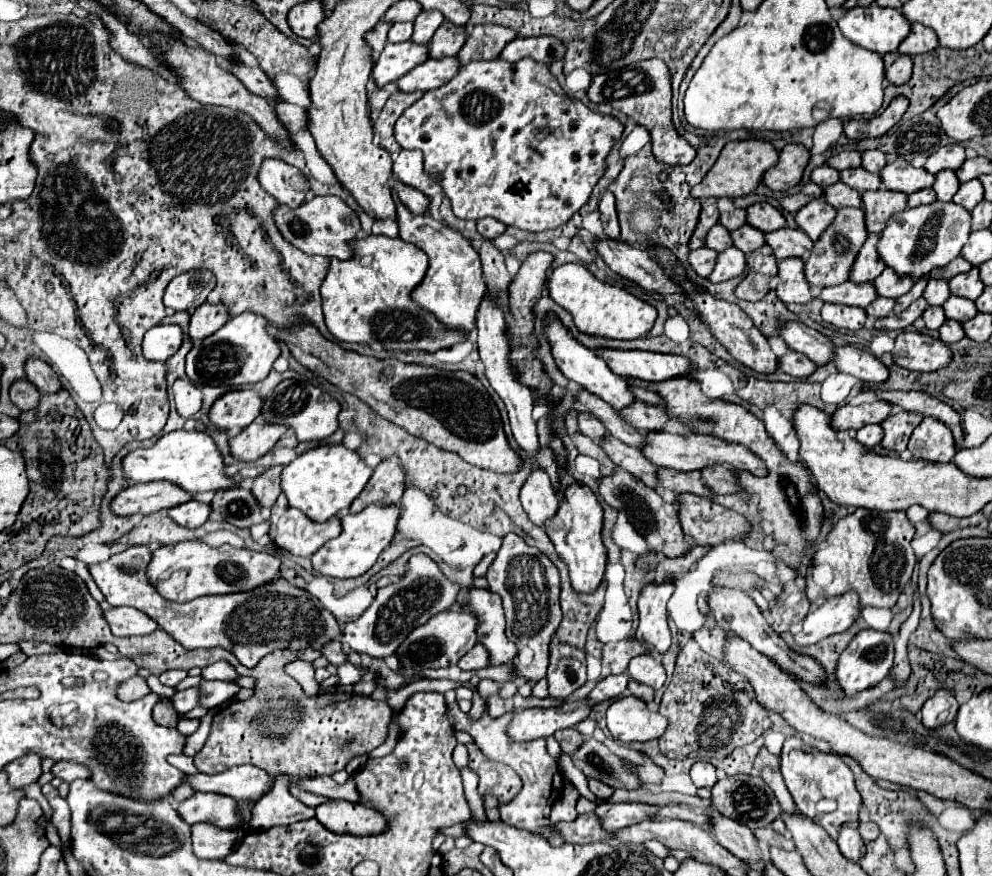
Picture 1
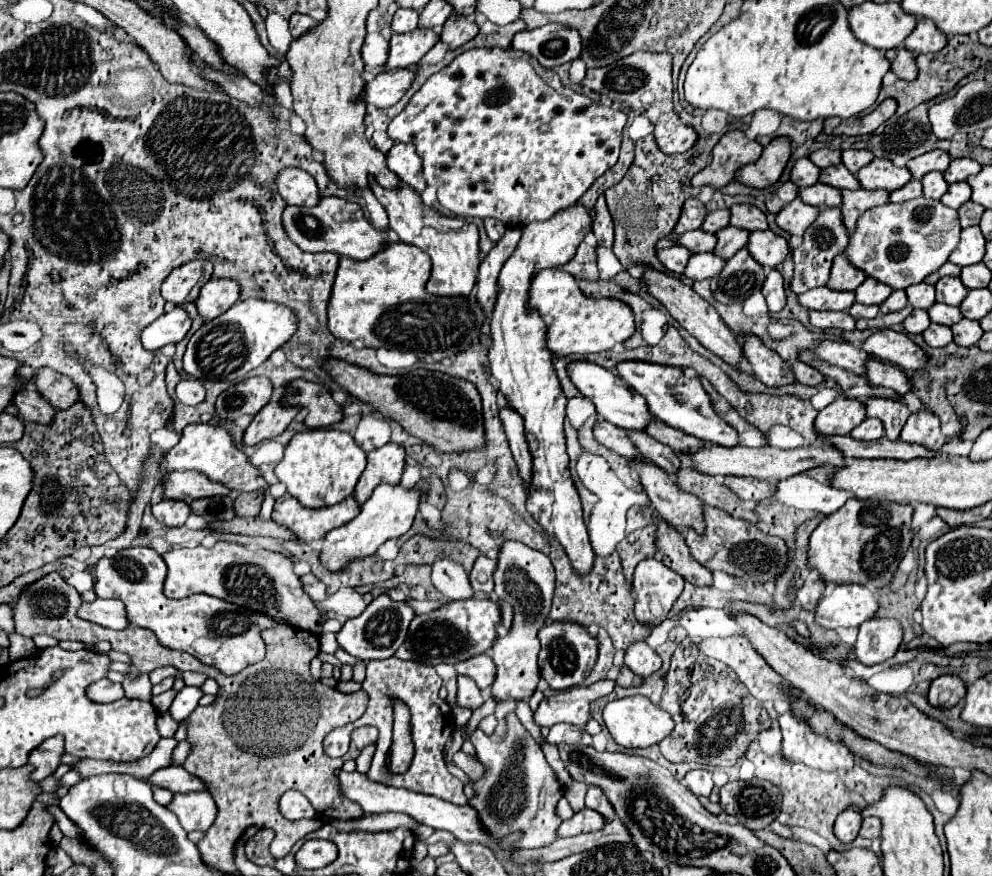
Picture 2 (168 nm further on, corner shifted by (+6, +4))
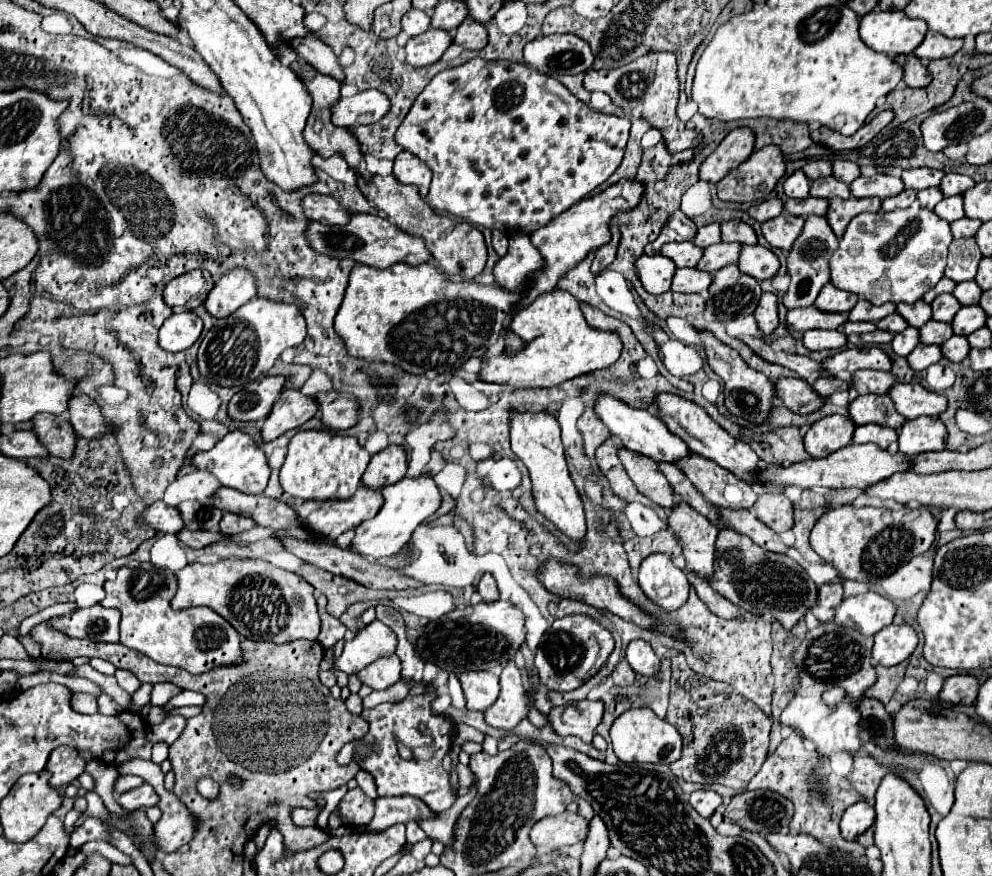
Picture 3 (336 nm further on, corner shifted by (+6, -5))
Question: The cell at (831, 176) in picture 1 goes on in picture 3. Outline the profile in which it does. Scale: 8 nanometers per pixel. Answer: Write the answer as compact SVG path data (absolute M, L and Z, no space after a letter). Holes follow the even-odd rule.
M796 170L786 182L784 182L784 192L788 198L808 198L810 196L810 180L808 176L802 174L802 170Z

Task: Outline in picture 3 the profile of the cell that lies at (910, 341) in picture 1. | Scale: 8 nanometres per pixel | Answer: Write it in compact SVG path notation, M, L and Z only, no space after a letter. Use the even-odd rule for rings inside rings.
M854 346L846 348L824 362L830 374L836 378L848 378L858 368L872 368L872 370L892 370L890 356L878 346Z

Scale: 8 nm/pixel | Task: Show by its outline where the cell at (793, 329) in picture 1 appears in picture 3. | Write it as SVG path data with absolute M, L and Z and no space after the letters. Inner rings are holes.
M856 370L852 372L852 380L860 386L864 386L864 390L874 392L874 394L886 394L886 390L890 390L890 386L898 380L892 372L882 372L882 370Z

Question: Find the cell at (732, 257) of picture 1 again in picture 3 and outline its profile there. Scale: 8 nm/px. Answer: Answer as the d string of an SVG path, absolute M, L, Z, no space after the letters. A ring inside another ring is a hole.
M678 268L674 274L674 282L672 282L672 290L674 292L684 292L684 294L692 294L692 292L702 292L712 284L712 274L702 272L702 270L688 270L688 268Z

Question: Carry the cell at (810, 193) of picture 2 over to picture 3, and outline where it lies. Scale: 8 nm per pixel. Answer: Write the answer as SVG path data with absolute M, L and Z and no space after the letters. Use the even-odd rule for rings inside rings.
M804 198L804 200L786 200L784 208L794 214L794 216L810 216L810 214L816 214L816 216L826 216L828 212L828 200L824 198Z

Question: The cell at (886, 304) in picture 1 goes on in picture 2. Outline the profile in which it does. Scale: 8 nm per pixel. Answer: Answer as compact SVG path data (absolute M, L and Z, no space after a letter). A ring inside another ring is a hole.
M854 303L854 305L848 309L848 313L850 313L854 319L874 319L874 317L878 317L880 309L878 309L878 305L860 305L860 303Z

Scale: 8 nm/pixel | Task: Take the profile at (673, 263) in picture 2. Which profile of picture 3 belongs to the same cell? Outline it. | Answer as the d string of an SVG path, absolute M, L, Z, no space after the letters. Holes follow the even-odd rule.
M644 254L636 260L636 270L638 270L642 286L650 294L662 294L662 292L670 290L676 266L672 260L668 260L662 254L656 254L656 256Z

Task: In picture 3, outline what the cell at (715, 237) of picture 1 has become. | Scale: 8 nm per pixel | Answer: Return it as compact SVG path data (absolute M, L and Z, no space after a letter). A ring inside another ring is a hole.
M672 242L664 244L660 254L674 260L678 268L694 268L700 262L704 250L698 248L694 242Z

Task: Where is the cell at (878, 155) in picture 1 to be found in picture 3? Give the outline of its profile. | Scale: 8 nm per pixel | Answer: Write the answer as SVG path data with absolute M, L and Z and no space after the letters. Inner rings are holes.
M836 160L832 166L832 176L850 184L860 176L860 168L858 168L858 164L854 164L850 160Z

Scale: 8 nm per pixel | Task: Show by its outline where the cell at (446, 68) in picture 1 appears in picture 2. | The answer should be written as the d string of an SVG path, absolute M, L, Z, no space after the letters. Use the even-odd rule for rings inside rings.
M412 67L378 73L372 81L364 85L362 97L366 103L372 103L376 109L392 107L408 91L408 87L412 85L412 79L414 79Z

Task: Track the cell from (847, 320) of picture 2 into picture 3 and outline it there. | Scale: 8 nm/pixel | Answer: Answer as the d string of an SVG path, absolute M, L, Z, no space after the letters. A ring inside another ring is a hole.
M808 330L804 332L804 346L810 350L840 350L848 342L848 336L838 330Z

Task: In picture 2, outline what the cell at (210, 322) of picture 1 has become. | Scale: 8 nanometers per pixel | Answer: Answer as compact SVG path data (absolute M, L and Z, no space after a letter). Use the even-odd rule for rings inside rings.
M212 279L200 289L196 307L204 321L226 313L240 299L240 285L232 279Z

